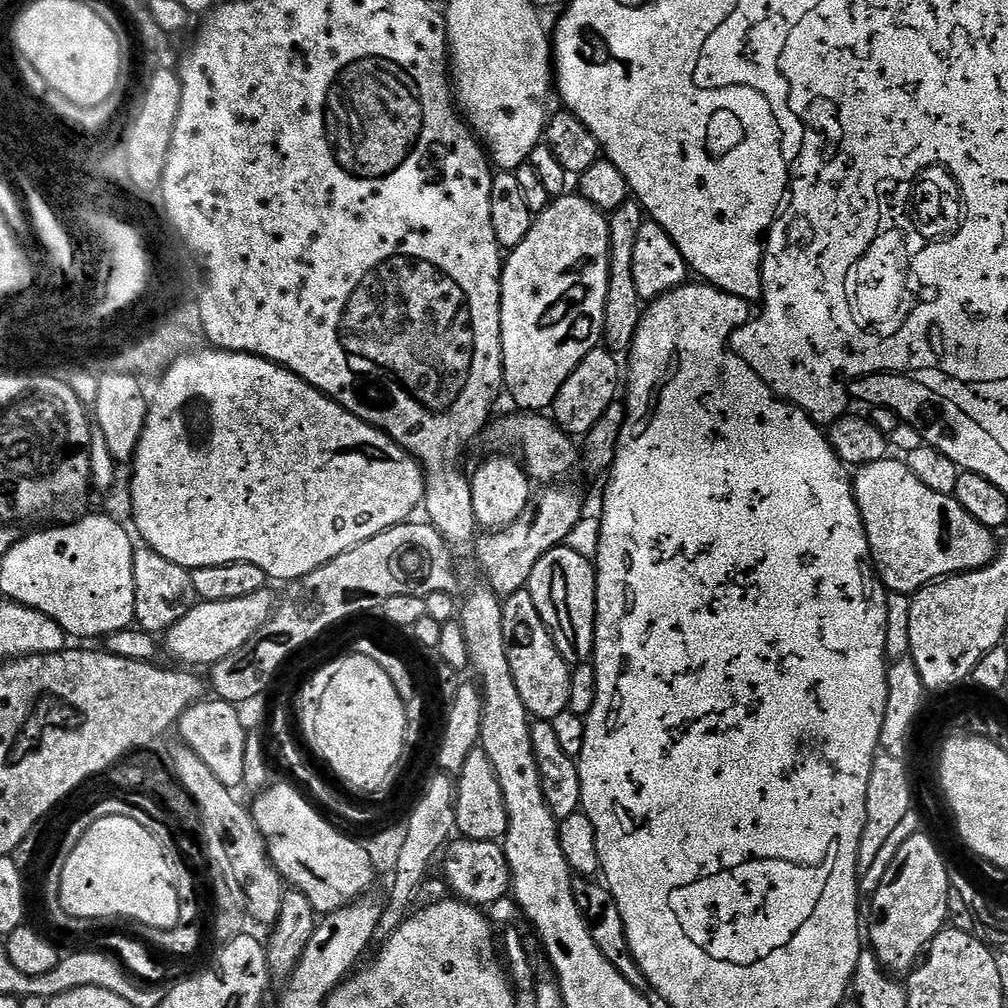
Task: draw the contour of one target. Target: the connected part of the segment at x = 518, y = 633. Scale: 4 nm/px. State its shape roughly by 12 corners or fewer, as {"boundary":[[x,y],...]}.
{"boundary":[[527,587],[503,597],[510,674],[529,717],[567,712],[572,668]]}

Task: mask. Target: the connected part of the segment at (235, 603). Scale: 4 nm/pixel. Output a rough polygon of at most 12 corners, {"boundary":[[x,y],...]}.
{"boundary":[[265,590],[193,604],[166,633],[184,666],[217,664],[272,617]]}

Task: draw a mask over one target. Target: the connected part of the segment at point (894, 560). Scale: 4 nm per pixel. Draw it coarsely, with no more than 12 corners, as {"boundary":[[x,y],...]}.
{"boundary":[[882,459],[854,472],[889,593],[985,568],[998,540]]}

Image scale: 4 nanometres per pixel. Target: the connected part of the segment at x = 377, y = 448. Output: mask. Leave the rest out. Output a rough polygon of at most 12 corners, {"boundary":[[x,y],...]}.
{"boundary":[[273,360],[151,393],[141,541],[291,582],[405,523],[419,460]]}

